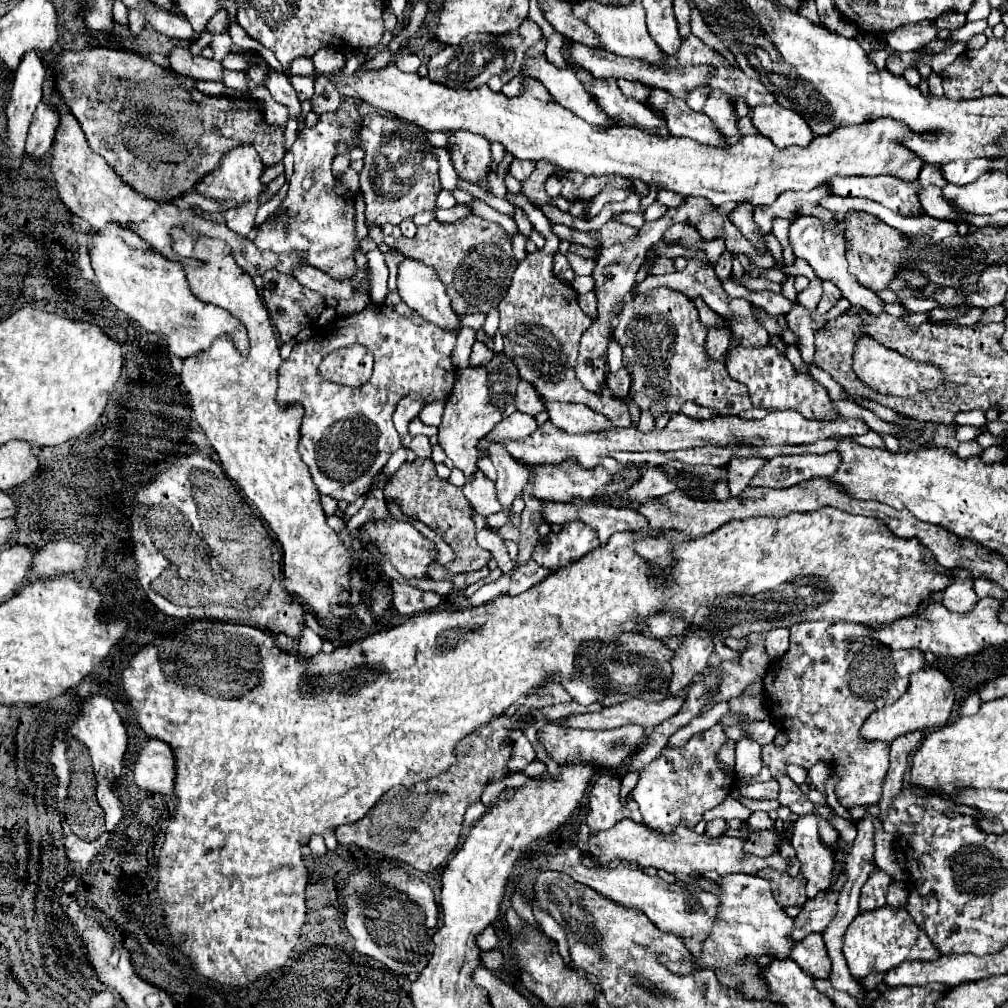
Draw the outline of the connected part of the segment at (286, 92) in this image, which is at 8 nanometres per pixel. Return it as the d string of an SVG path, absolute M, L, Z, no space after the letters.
M268 68L268 76L264 80L264 86L270 90L272 98L280 104L284 104L290 112L292 118L300 118L300 102L298 102L298 96L292 88L292 84L288 82L288 78L280 72L280 70L274 70L274 68Z

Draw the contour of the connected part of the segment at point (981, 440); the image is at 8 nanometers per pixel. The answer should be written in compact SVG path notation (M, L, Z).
M984 432L976 438L976 442L982 446L982 448L990 448L990 446L1002 446L1004 442L1004 436L992 436L990 432Z

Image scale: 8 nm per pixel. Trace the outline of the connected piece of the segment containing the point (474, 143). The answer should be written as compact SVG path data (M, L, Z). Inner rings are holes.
M456 130L446 136L448 136L446 150L450 152L450 160L458 174L474 184L482 182L482 188L486 188L490 166L490 142L464 130Z

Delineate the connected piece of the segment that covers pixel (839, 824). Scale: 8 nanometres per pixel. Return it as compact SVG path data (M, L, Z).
M832 814L830 816L830 824L838 830L838 834L840 834L840 838L844 840L844 842L854 842L854 838L856 838L856 828L854 828L854 824L850 824L848 820L844 820L844 818L840 818L840 816L836 816L836 814Z

